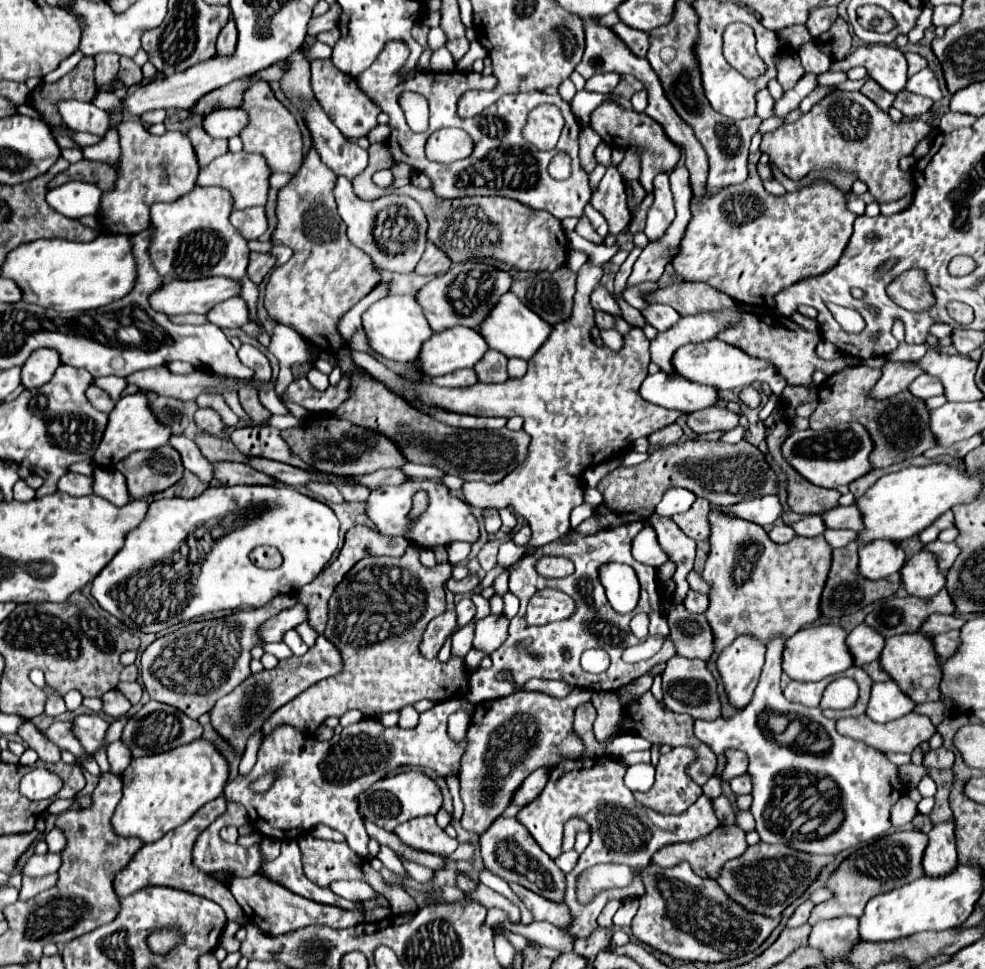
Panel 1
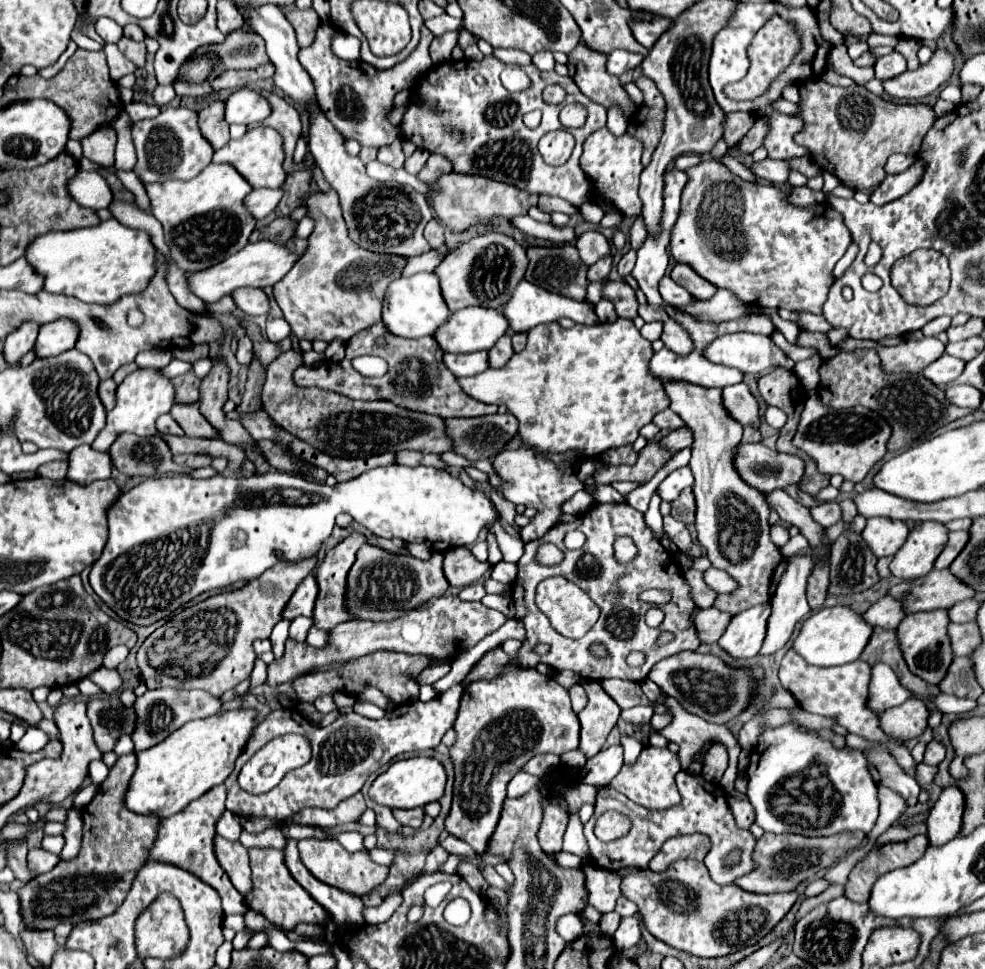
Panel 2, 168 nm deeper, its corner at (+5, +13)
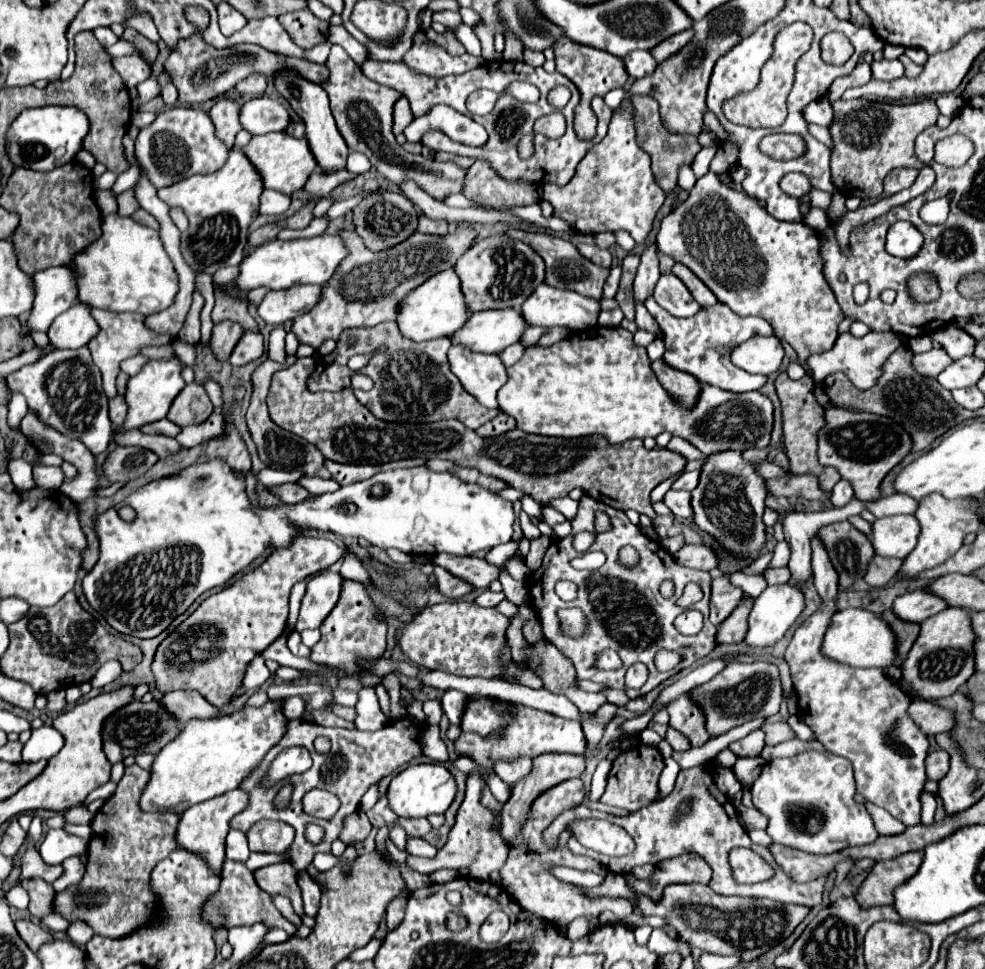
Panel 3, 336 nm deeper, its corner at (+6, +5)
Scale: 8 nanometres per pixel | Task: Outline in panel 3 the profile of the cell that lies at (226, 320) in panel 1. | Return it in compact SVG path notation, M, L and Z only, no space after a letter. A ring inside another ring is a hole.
M298 284L286 290L268 292L268 296L258 304L258 314L268 324L280 326L286 320L294 320L296 316L302 316L316 304L322 296L322 286L314 284Z

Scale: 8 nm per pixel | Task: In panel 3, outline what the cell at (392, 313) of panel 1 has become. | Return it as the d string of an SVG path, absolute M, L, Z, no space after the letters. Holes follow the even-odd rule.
M444 270L428 278L420 288L416 288L416 292L410 292L410 296L400 306L398 326L400 332L404 332L404 336L408 336L410 340L426 342L440 336L452 336L458 328L466 324L470 314L472 312L468 310L468 304L460 288L460 278L456 276L454 270Z

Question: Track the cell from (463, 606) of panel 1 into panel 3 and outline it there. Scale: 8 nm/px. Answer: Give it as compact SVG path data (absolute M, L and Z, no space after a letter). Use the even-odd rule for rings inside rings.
M484 590L484 592L476 598L476 604L480 604L480 606L498 606L502 600L504 600L504 594L502 594L502 592L500 592L500 594L494 594L494 592L490 592L490 590Z

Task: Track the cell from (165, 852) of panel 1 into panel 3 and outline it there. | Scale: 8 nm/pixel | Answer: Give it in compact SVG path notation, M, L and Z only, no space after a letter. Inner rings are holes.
M232 790L212 800L206 800L204 804L196 804L196 808L188 808L178 824L178 834L176 834L178 844L182 848L188 848L190 852L196 852L198 856L204 856L214 870L220 870L224 862L224 848L226 848L224 842L230 830L230 820L236 814L244 812L246 806L248 806L248 794L244 790Z

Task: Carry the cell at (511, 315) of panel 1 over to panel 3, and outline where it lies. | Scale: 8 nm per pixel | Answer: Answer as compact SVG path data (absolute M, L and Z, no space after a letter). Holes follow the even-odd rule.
M540 284L536 292L532 292L532 296L522 304L522 312L530 326L562 326L570 330L584 330L598 324L600 302L580 296L572 290Z

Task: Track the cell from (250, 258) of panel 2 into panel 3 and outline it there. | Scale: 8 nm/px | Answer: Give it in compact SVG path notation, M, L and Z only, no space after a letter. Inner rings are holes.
M320 234L314 238L298 240L272 240L252 250L248 258L240 264L240 276L234 282L240 290L252 290L258 286L268 286L270 290L284 290L296 284L324 284L330 280L338 264L348 256L348 248L340 234Z

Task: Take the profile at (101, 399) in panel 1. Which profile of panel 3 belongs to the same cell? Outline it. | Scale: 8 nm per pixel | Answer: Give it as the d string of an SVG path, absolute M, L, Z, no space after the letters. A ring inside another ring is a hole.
M116 396L116 400L110 400L110 420L114 426L120 428L124 424L126 412L128 412L128 406L122 396Z

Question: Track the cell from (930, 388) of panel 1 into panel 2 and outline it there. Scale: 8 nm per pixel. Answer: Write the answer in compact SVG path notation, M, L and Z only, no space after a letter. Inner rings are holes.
M943 354L939 360L935 360L933 364L925 366L925 368L921 370L921 374L923 374L927 380L931 380L933 384L939 386L939 384L945 384L945 382L955 380L955 378L963 372L963 368L965 368L965 362L961 362L961 360L953 358L953 356Z

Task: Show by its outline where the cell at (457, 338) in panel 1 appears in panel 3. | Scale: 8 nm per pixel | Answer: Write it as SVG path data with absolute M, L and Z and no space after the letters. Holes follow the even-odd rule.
M502 308L502 310L484 310L474 312L464 324L464 328L456 330L452 336L452 344L468 344L474 352L502 352L506 346L518 342L528 328L528 322L522 316L522 310L516 308Z

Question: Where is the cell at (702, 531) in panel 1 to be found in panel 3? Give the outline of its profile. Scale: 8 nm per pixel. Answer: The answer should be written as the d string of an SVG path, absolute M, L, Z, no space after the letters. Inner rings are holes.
M668 490L664 496L664 504L672 510L676 518L692 518L692 506L690 506L690 492L678 492Z

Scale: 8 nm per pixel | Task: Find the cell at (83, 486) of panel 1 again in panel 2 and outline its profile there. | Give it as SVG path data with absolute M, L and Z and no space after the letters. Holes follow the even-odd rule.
M47 462L41 468L37 468L35 474L43 476L43 478L51 478L51 480L65 480L67 470L69 470L67 462Z

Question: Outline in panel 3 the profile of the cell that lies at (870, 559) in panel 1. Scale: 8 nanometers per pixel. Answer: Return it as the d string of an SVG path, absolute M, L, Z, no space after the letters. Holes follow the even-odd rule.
M886 516L878 518L874 524L872 546L876 554L886 558L904 560L918 542L920 524L914 516Z

